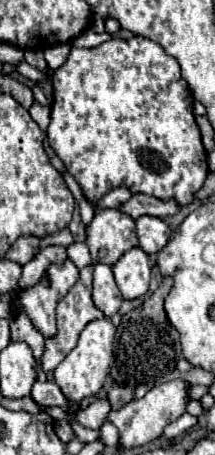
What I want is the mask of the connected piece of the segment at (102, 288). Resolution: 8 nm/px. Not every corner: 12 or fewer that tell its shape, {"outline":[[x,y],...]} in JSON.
{"outline":[[94,264],[94,304],[110,318],[122,304],[112,266]]}

